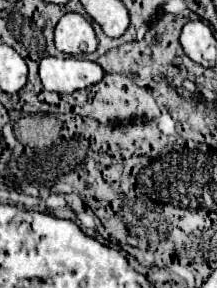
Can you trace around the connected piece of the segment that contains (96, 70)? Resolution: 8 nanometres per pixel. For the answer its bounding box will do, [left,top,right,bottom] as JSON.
[39,57,105,93]

